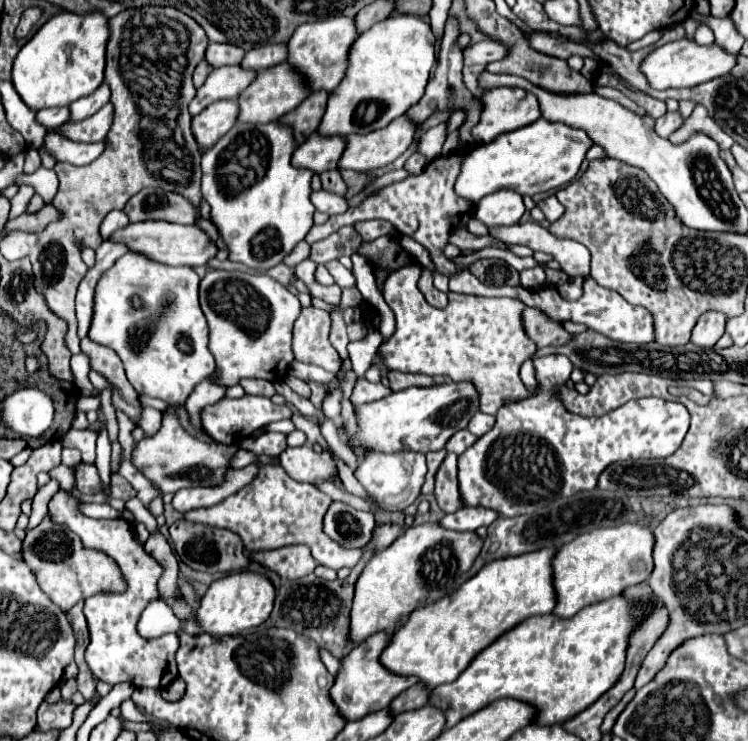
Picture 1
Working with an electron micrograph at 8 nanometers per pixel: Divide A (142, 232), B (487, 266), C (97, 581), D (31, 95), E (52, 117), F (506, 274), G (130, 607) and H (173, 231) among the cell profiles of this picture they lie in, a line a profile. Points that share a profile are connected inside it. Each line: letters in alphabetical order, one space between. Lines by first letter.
A H
B F
C
D
E
G

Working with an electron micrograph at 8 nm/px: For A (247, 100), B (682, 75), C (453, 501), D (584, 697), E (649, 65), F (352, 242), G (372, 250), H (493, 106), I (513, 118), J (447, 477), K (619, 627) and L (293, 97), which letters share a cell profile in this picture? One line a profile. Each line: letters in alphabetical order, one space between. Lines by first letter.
A L
B E
C J
D K
F
G
H I

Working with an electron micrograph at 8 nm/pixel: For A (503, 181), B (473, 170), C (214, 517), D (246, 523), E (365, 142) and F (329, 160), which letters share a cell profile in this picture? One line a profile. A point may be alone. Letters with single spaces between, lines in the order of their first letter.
A B
C D
E
F

